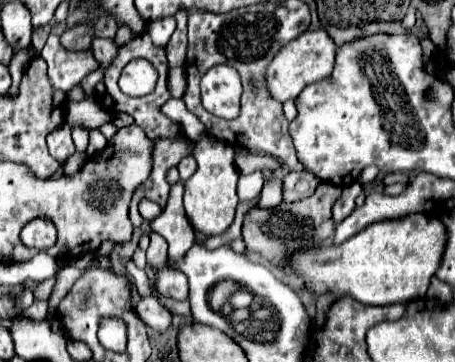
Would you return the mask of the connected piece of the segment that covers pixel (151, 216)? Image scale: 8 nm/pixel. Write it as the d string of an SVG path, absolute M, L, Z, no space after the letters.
M147 199L139 203L138 209L143 219L146 219L146 221L154 221L154 219L162 213L162 207L160 207L158 203L154 203L154 201L149 201Z

